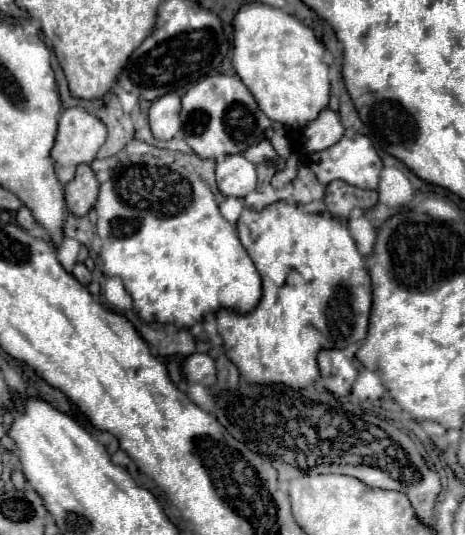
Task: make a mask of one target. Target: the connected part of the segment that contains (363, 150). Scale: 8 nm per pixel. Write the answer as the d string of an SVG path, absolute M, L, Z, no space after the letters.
M354 134L350 138L342 136L340 142L336 142L334 146L312 154L308 158L308 166L314 170L320 184L324 184L324 186L328 186L332 180L344 180L362 190L374 190L378 186L378 174L382 170L382 160L380 160L378 152L374 150L372 142L364 134Z

